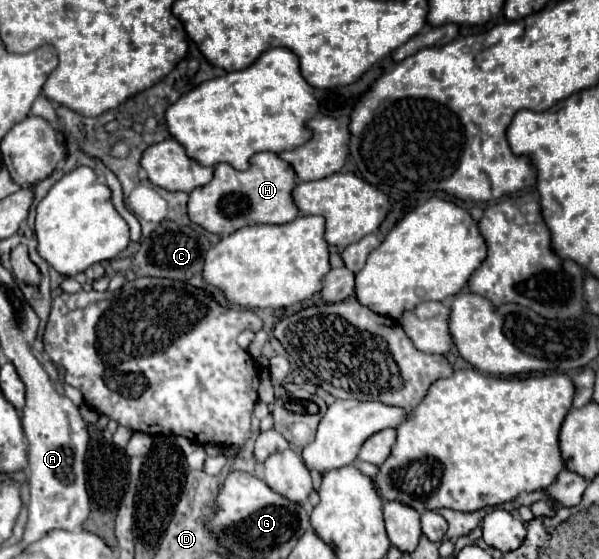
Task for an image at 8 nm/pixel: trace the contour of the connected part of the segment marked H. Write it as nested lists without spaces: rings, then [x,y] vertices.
[[[258,152],[252,156],[252,168],[238,172],[230,164],[214,166],[214,178],[210,184],[192,190],[188,200],[188,216],[208,232],[228,236],[230,232],[254,226],[254,224],[286,224],[300,212],[292,198],[296,186],[294,168],[282,160],[276,152]]]

